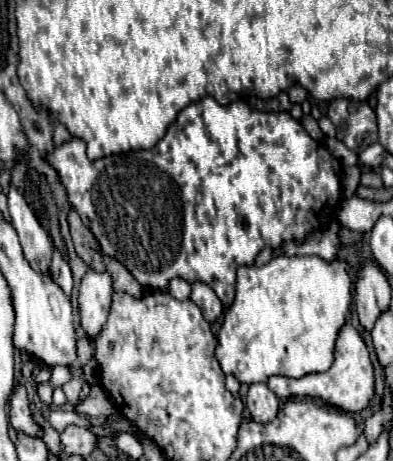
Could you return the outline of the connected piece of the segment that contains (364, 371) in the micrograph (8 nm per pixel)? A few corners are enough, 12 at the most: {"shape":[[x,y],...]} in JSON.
{"shape":[[345,323],[335,361],[301,379],[269,377],[279,399],[317,397],[363,411],[375,387],[369,349]]}

